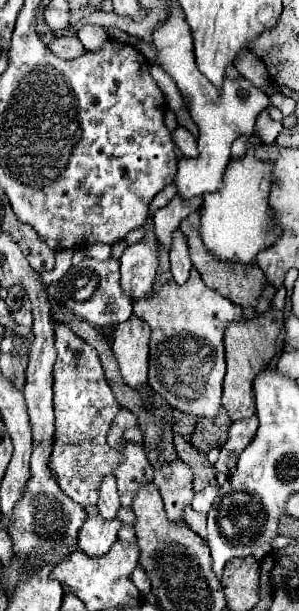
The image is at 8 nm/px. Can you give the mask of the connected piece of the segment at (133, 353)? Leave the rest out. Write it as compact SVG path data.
M131 315L115 327L111 349L119 361L123 381L135 389L145 385L149 369L149 325Z

